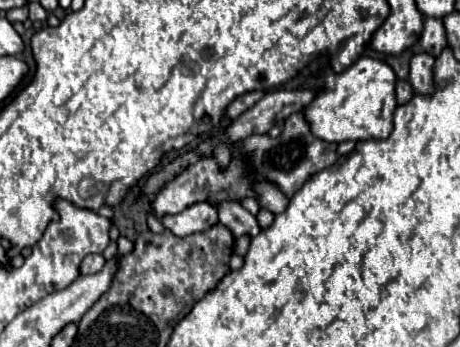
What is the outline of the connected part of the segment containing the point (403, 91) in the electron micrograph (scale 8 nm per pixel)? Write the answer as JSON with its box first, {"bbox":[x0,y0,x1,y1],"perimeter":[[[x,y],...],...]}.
{"bbox":[397,81,413,105],"perimeter":[[[397,81],[397,103],[405,105],[405,101],[411,101],[411,97],[413,97],[413,89],[409,81]]]}

